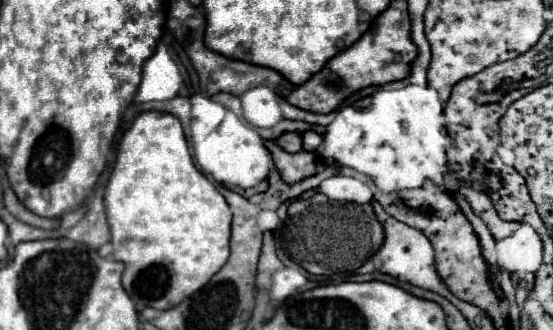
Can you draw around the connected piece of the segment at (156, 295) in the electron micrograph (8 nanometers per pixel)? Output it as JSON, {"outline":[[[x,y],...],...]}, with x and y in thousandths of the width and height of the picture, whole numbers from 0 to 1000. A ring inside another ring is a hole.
{"outline":[[[262,336],[226,397],[186,615],[201,700],[204,785],[226,797],[222,876],[248,924],[291,942],[309,936],[360,882],[414,785],[418,633],[389,561],[353,506],[335,403],[316,348]]]}

